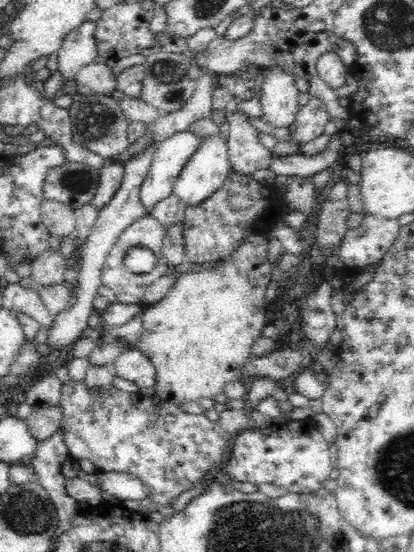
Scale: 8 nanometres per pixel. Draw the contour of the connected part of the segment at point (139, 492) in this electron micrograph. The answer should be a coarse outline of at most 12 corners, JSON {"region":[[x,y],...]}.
{"region":[[94,473],[101,490],[122,501],[148,498],[148,486],[134,474]]}

